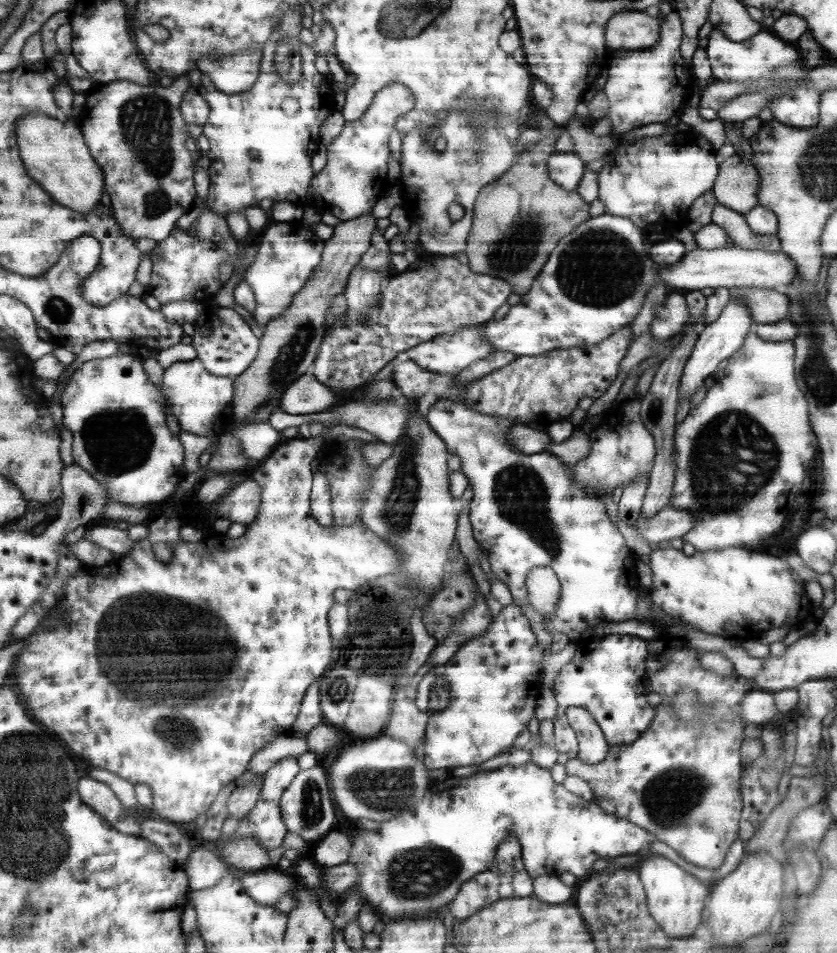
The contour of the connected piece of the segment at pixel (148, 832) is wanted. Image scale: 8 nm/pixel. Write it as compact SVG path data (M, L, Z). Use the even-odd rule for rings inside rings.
M148 820L148 822L142 822L140 836L153 842L170 860L180 865L189 856L188 839L180 833L174 824L170 824L170 821Z

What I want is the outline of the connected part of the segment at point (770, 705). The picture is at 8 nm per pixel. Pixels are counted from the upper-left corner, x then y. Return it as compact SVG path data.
M751 689L743 700L741 719L745 724L755 722L756 724L771 724L772 717L779 712L775 703L775 696L768 691Z

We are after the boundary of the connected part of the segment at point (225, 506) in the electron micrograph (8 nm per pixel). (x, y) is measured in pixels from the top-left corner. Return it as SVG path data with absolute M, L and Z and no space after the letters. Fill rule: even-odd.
M254 479L243 481L218 505L217 516L232 523L250 526L255 523L261 504L262 486L256 484Z

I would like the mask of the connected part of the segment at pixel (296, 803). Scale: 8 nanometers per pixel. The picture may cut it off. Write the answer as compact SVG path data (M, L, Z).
M315 766L310 770L300 770L300 773L292 780L289 789L283 794L282 813L289 832L298 834L308 843L323 839L335 829L336 812L332 803L331 786L328 785L329 778L326 774L324 768L320 766Z

